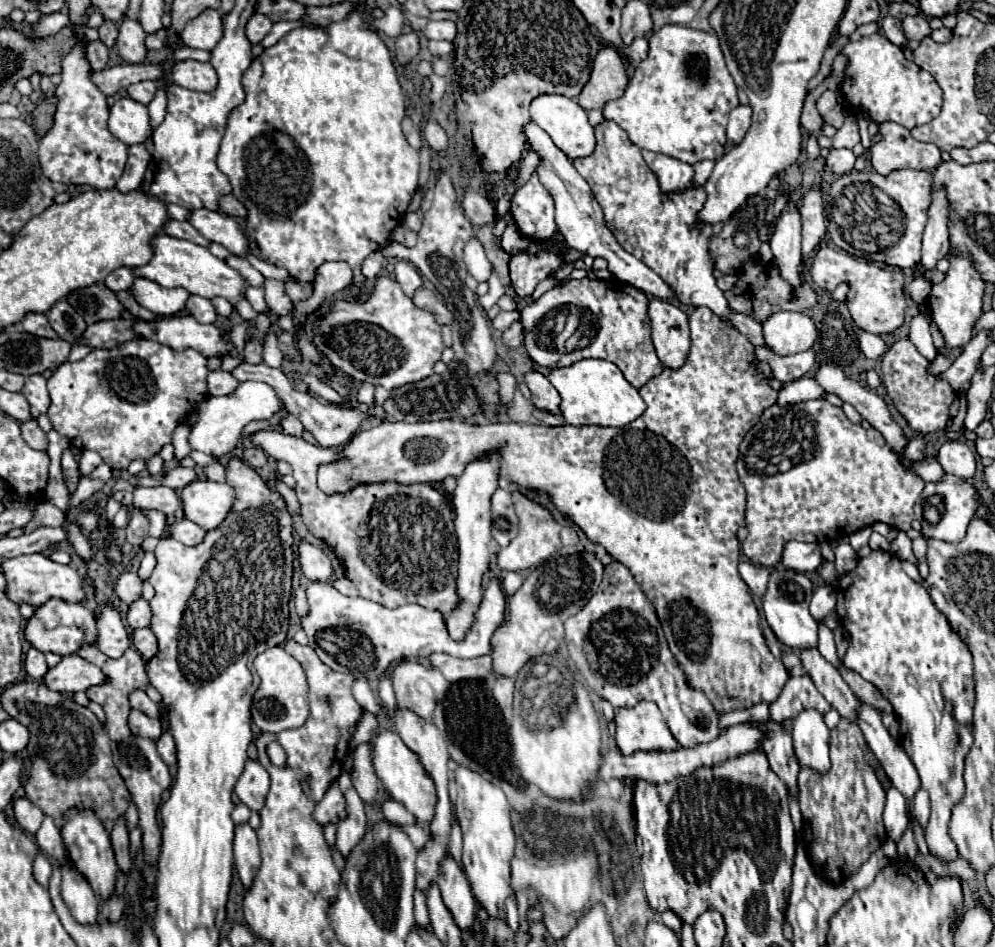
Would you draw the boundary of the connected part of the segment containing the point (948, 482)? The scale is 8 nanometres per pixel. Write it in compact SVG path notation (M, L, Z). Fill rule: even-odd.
M943 474L943 478L939 482L929 482L925 486L925 490L919 498L919 504L921 504L921 512L923 512L923 518L921 518L923 530L921 532L923 532L925 538L937 538L937 540L945 540L945 542L959 542L959 540L965 538L967 526L977 512L977 488L967 478L957 478L955 474ZM935 494L941 496L941 504L931 504L929 502L929 498L935 496ZM929 508L933 508L937 512L937 516L939 516L937 522L929 522L925 518Z

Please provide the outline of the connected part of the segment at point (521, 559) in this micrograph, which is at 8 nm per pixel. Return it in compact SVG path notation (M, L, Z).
M519 492L513 494L513 504L515 504L515 512L519 518L519 534L511 540L511 544L507 548L501 548L497 554L497 566L507 572L535 568L535 566L543 564L543 560L549 560L553 554L557 554L561 548L561 540L559 540L561 526L551 518L551 514L543 506L531 502L529 498L525 498Z

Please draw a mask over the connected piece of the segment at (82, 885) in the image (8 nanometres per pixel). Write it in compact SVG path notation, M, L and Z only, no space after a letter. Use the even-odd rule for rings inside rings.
M65 864L61 868L63 882L61 882L61 896L65 904L69 906L73 918L79 924L95 924L97 922L97 896L89 882L85 882L85 876L77 872L75 866Z

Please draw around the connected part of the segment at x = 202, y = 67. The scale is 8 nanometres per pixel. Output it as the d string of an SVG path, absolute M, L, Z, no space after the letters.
M183 60L175 66L171 80L183 88L197 92L213 92L217 88L217 74L209 62Z

